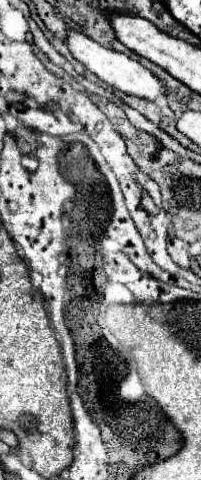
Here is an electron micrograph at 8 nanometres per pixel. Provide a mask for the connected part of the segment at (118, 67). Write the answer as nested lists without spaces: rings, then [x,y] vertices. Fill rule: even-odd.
[[[69,30],[67,34],[67,46],[71,50],[71,54],[85,64],[87,70],[91,70],[93,74],[97,74],[105,84],[113,86],[115,90],[119,92],[125,92],[125,94],[131,94],[131,96],[137,96],[137,98],[145,98],[145,100],[151,100],[151,102],[161,102],[165,100],[167,96],[167,86],[151,72],[147,70],[141,62],[121,54],[121,52],[115,52],[111,48],[105,48],[101,44],[97,44],[95,40],[91,40],[89,36],[81,34],[81,32],[75,32],[75,30]]]

